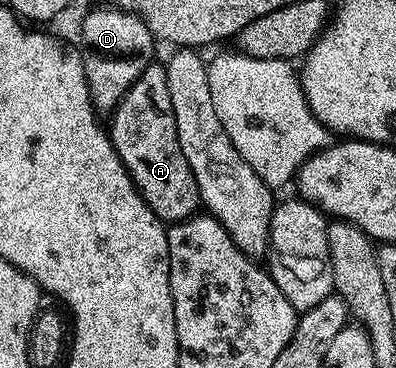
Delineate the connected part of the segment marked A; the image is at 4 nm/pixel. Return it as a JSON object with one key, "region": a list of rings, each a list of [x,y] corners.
{"region":[[[166,64],[147,65],[119,100],[110,117],[109,136],[113,147],[148,207],[164,223],[178,223],[192,216],[201,205],[199,188],[177,139]]]}

